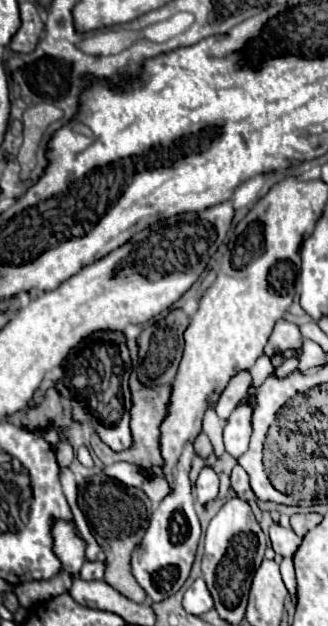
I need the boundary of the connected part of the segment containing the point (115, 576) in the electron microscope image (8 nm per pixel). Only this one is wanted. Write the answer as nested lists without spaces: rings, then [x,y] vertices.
[[[102,473],[94,475],[84,487],[80,487],[80,497],[78,497],[78,505],[90,525],[90,533],[94,535],[94,539],[98,541],[102,553],[104,553],[104,561],[106,561],[106,575],[104,581],[108,585],[112,585],[118,593],[122,593],[124,597],[132,599],[134,603],[144,603],[146,601],[146,593],[144,589],[138,585],[138,581],[134,579],[132,571],[130,571],[130,555],[134,551],[134,547],[142,541],[146,529],[148,529],[148,511],[144,501],[138,497],[136,489],[130,489]]]

